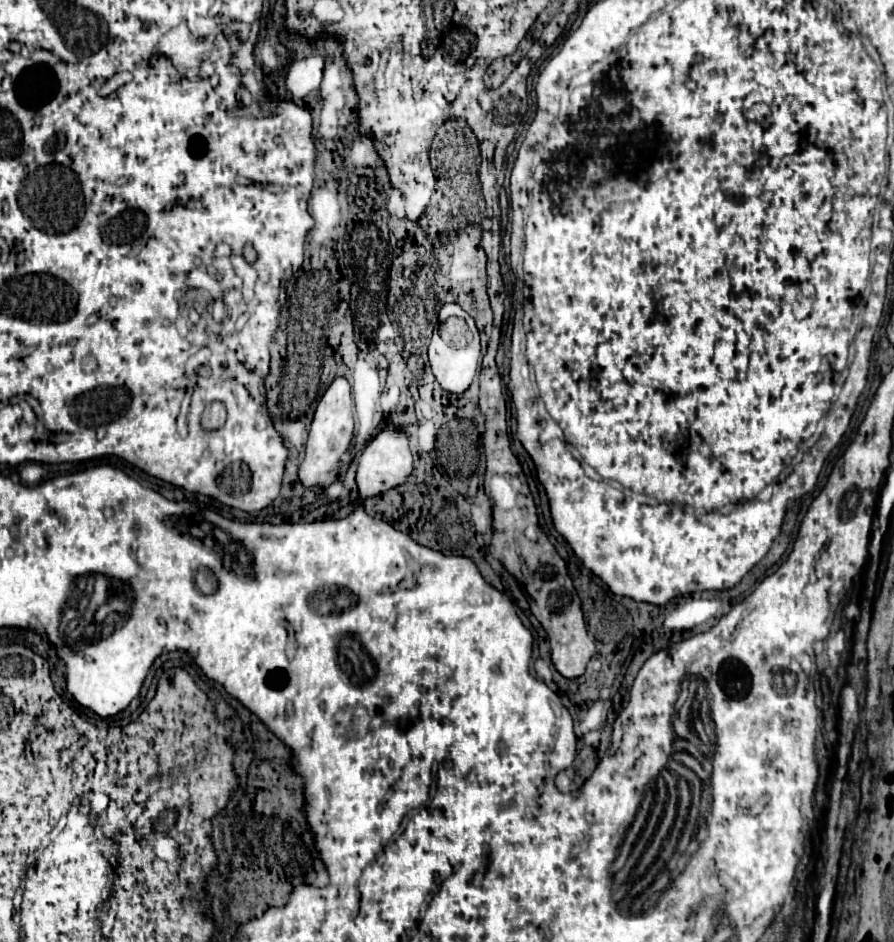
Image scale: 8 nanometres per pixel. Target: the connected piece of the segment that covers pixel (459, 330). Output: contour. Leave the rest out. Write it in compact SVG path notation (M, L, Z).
M456 303L444 305L440 309L438 317L446 317L446 319L438 323L438 327L430 339L428 357L430 357L432 373L442 389L446 389L450 393L464 393L468 389L468 385L472 383L472 377L478 367L478 359L480 359L478 329L474 325L474 319Z

